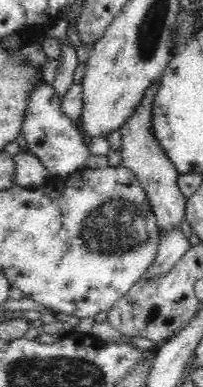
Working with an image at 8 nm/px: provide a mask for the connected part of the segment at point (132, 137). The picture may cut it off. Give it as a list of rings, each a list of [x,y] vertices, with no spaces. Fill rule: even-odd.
[[[161,77],[151,83],[140,103],[135,107],[135,112],[131,114],[130,118],[120,128],[121,132],[121,148],[123,164],[129,168],[134,174],[139,183],[143,186],[147,194],[149,203],[153,208],[153,213],[157,218],[157,225],[160,234],[165,234],[173,228],[180,228],[182,220],[186,219],[186,204],[187,198],[183,197],[181,189],[179,189],[179,173],[175,166],[167,157],[167,153],[163,151],[163,147],[159,146],[159,141],[155,139],[153,131],[151,131],[151,120],[153,113],[153,100],[155,100],[155,92],[159,90],[161,84]]]

